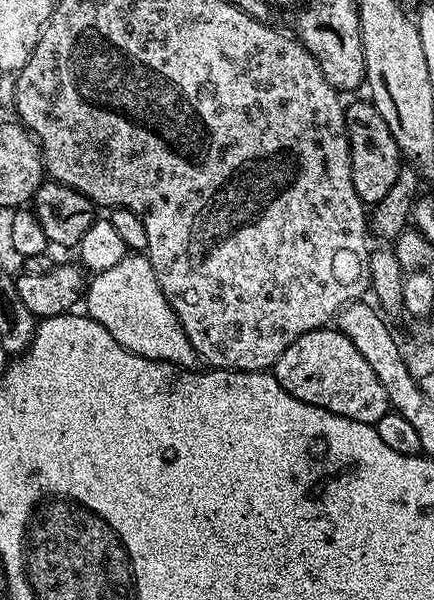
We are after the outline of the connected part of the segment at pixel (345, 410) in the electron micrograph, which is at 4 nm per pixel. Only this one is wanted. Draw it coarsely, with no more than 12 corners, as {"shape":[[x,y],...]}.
{"shape":[[338,328],[277,356],[289,396],[374,424],[389,413],[368,361]]}

